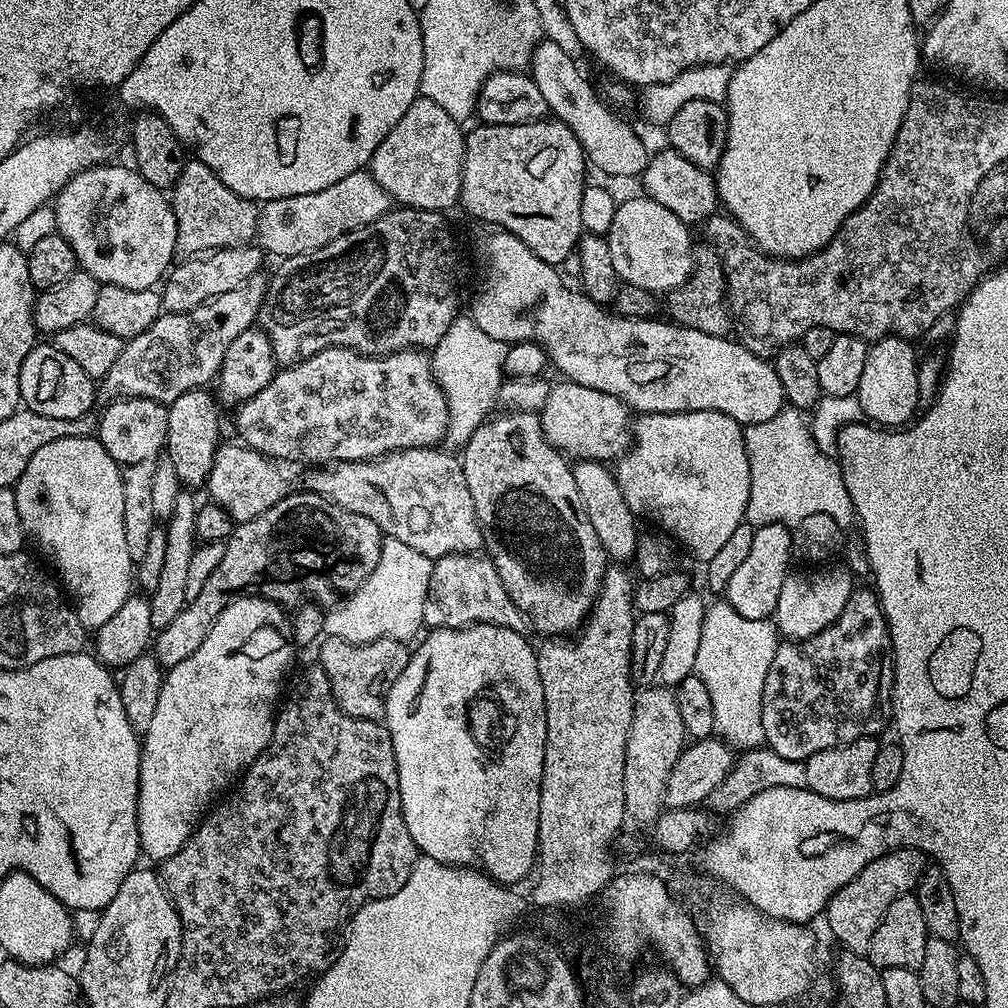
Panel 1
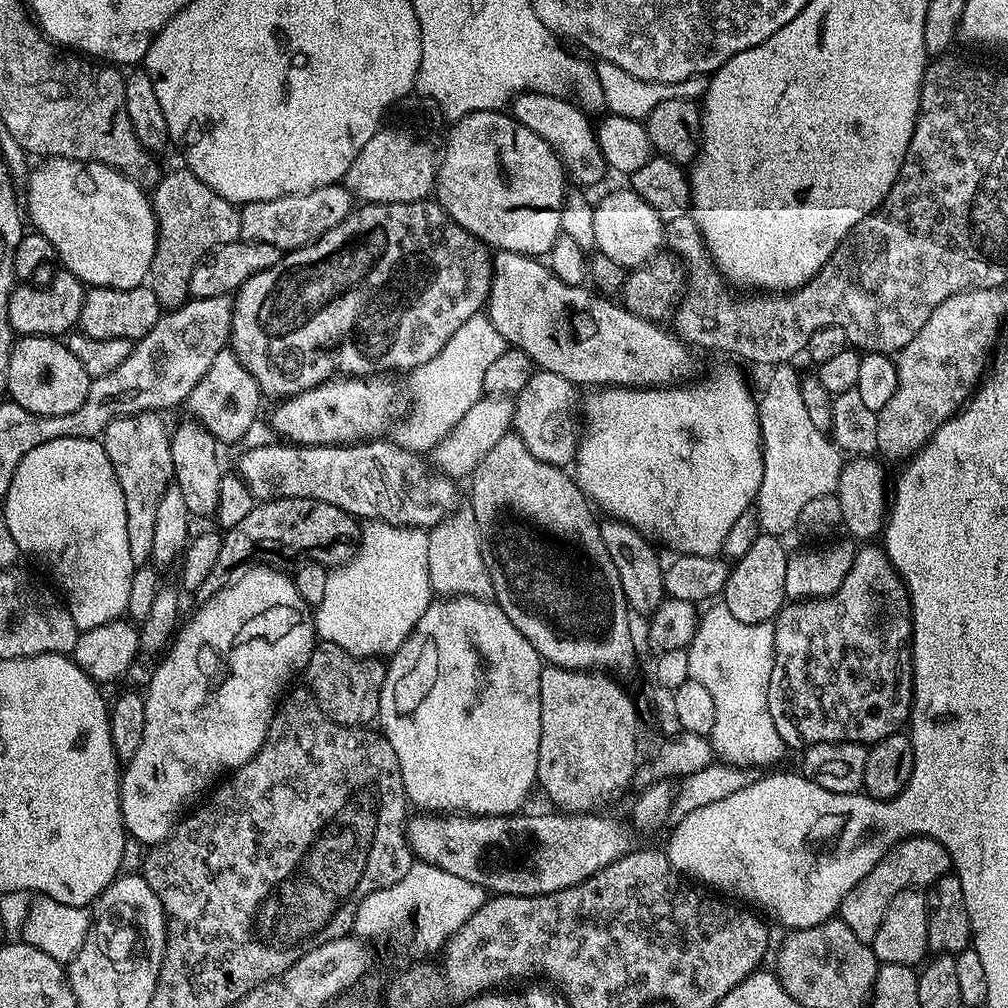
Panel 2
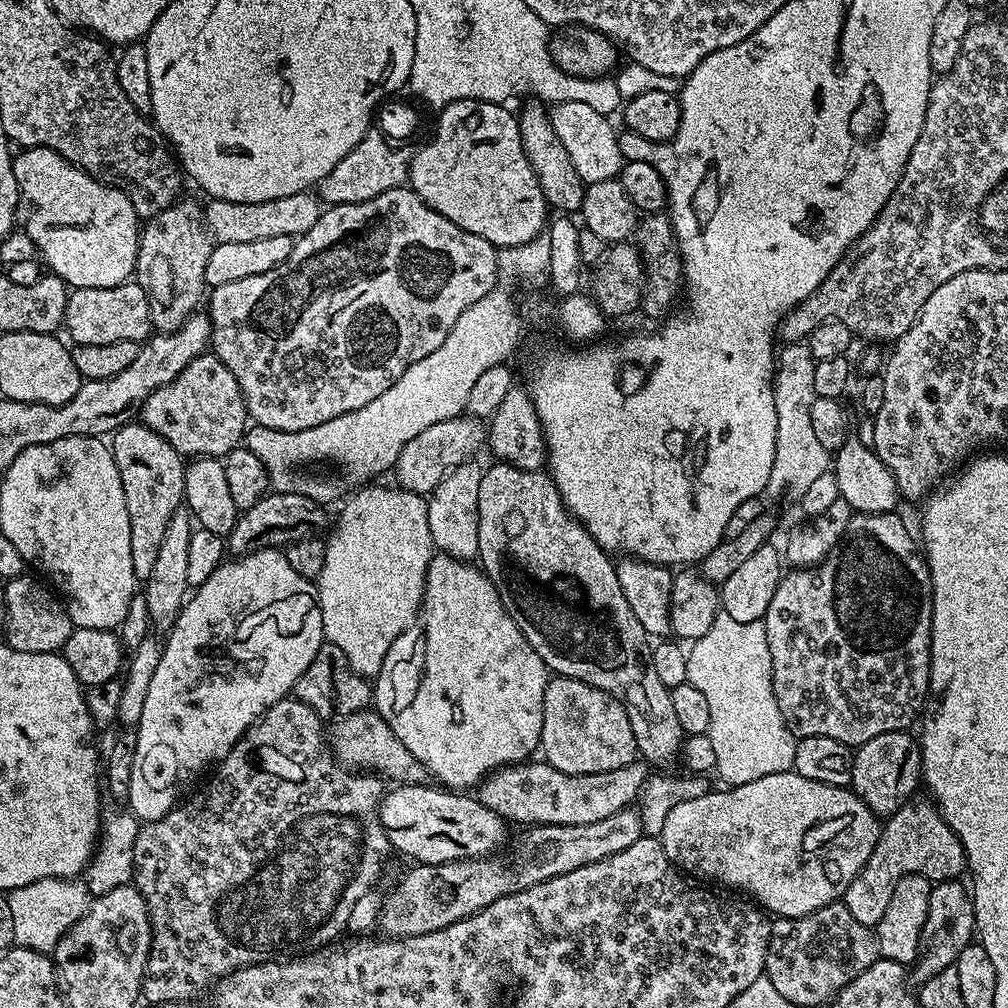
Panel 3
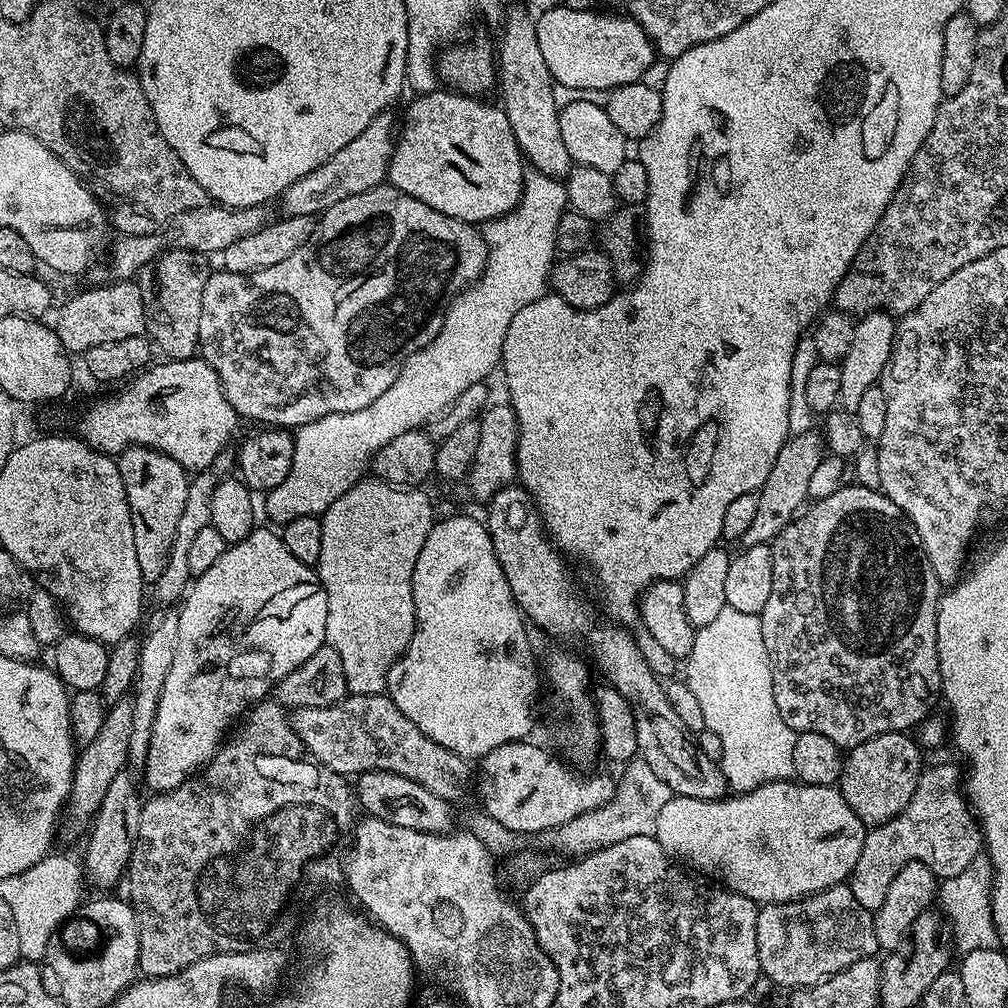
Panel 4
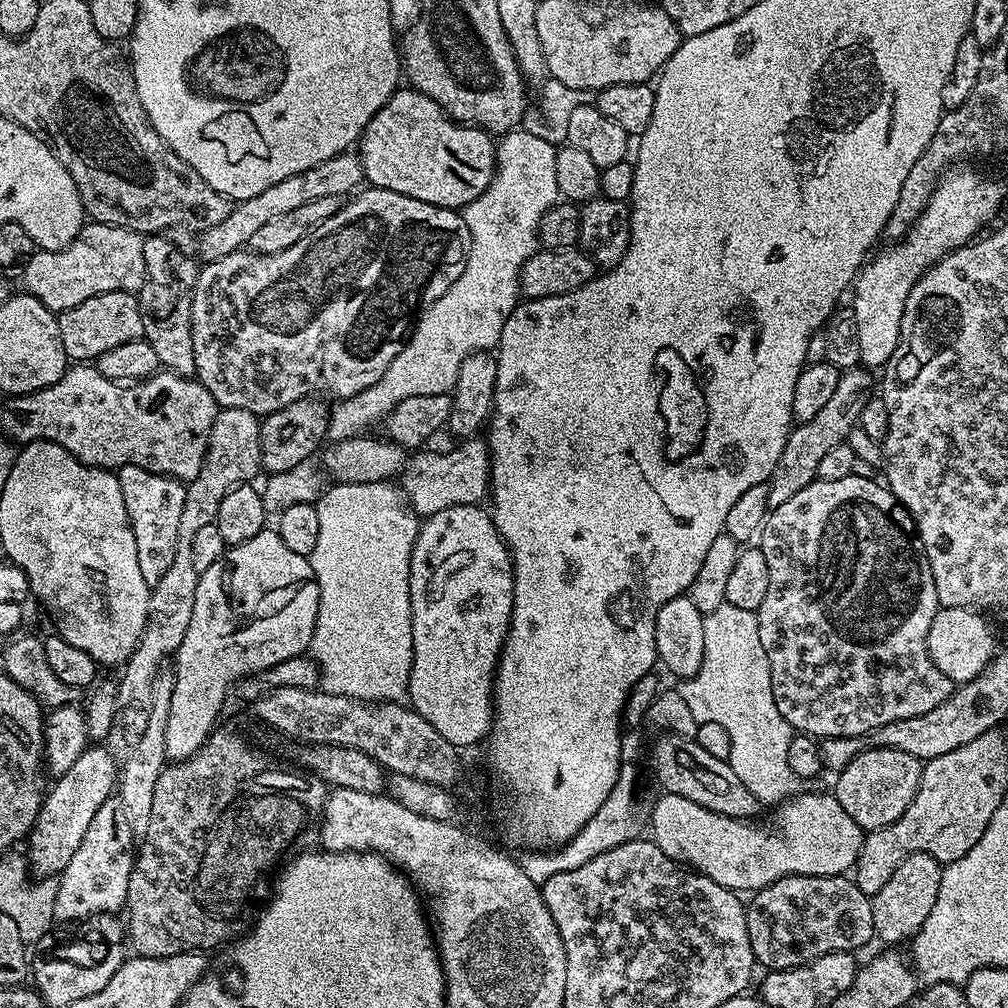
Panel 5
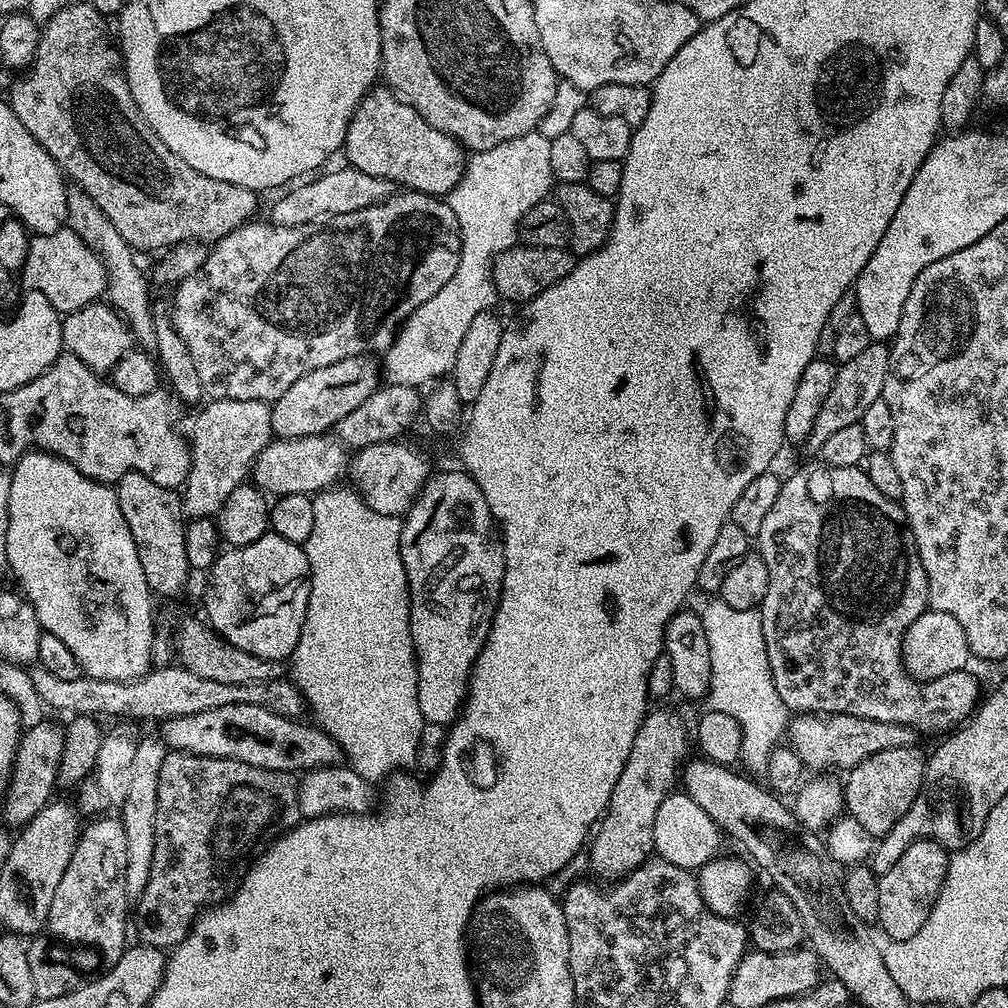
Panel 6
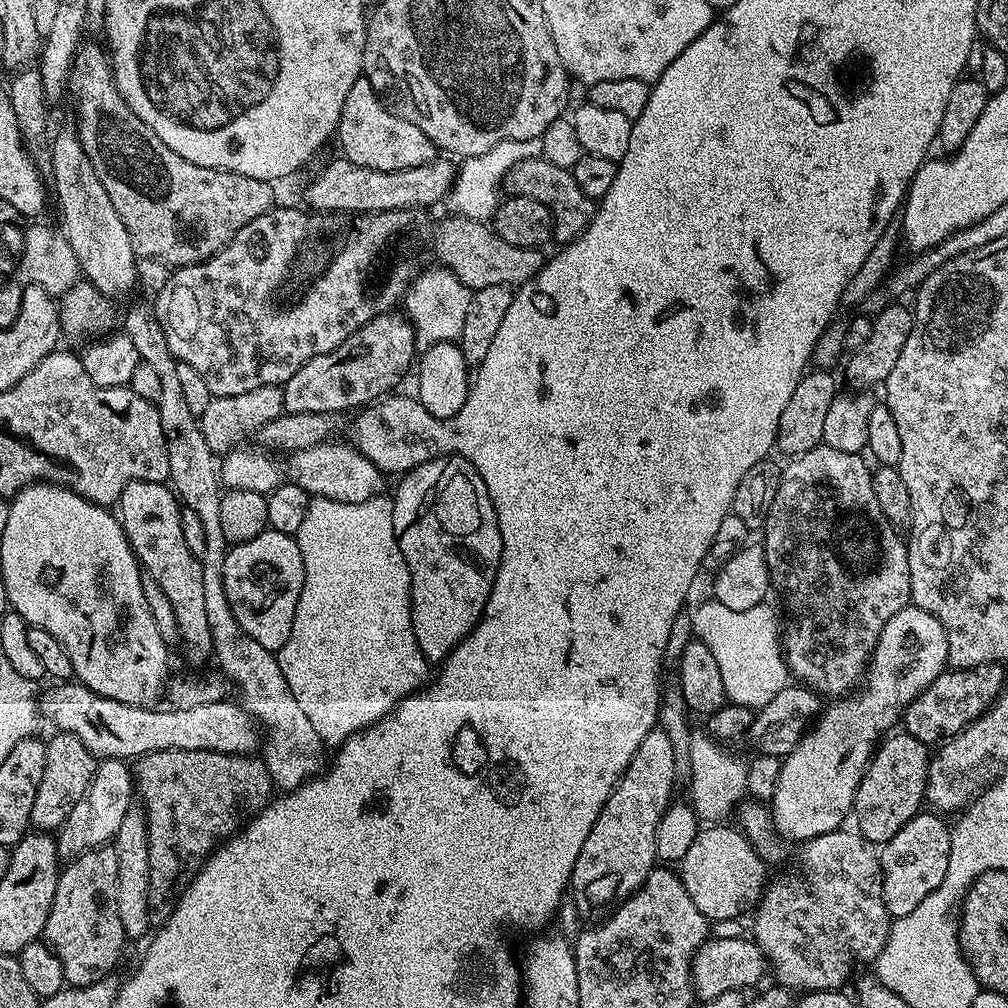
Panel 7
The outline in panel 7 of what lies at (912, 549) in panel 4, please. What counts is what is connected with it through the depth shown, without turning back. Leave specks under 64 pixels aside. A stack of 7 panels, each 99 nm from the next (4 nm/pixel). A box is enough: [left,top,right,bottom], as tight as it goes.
[762,446,1005,746]

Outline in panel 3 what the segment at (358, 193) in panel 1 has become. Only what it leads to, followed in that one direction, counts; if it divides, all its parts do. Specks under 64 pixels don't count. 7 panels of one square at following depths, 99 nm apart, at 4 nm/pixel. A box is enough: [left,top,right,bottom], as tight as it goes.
[203,191,322,244]

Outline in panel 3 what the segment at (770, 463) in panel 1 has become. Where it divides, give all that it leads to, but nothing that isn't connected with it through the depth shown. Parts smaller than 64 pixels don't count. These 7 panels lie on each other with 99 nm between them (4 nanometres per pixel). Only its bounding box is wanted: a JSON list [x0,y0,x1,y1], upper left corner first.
[767,343,832,498]

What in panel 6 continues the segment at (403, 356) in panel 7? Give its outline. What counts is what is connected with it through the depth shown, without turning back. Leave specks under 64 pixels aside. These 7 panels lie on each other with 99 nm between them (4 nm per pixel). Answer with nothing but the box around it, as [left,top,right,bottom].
[271,354,382,440]

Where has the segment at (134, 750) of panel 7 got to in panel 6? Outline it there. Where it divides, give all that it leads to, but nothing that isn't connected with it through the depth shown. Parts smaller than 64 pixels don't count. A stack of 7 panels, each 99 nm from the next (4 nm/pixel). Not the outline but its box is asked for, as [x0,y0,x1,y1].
[162,704,342,774]

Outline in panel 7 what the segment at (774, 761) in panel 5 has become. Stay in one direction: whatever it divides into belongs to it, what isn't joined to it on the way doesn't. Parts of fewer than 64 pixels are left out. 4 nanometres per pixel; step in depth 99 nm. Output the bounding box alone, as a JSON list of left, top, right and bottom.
[692,598,790,710]

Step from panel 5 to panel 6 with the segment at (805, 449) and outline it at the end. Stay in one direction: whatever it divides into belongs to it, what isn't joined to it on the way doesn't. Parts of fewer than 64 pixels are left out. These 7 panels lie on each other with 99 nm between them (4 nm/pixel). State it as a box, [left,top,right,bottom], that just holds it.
[806,342,890,454]

